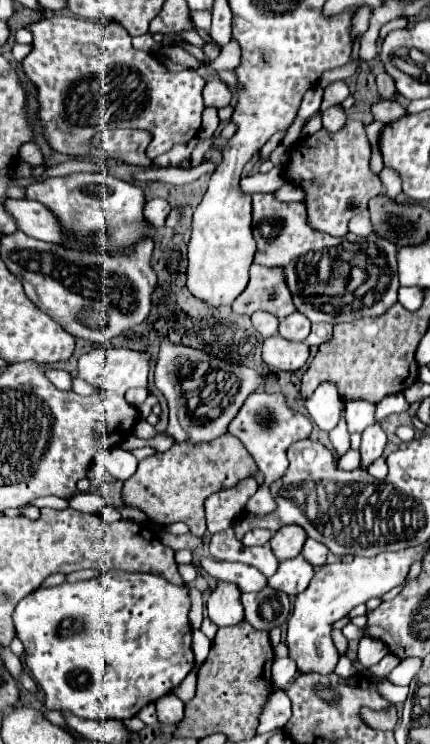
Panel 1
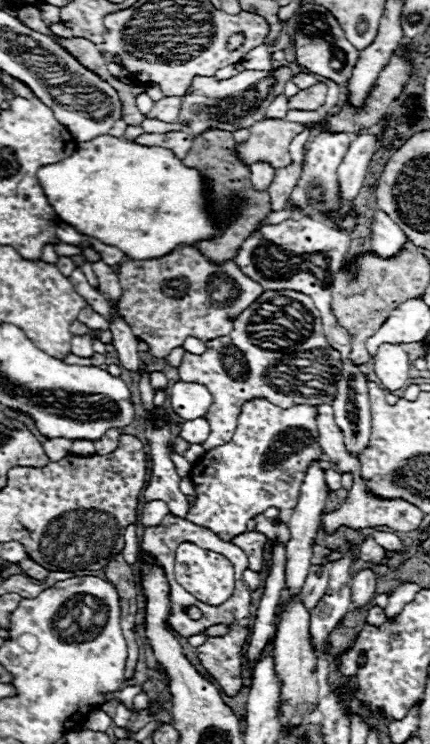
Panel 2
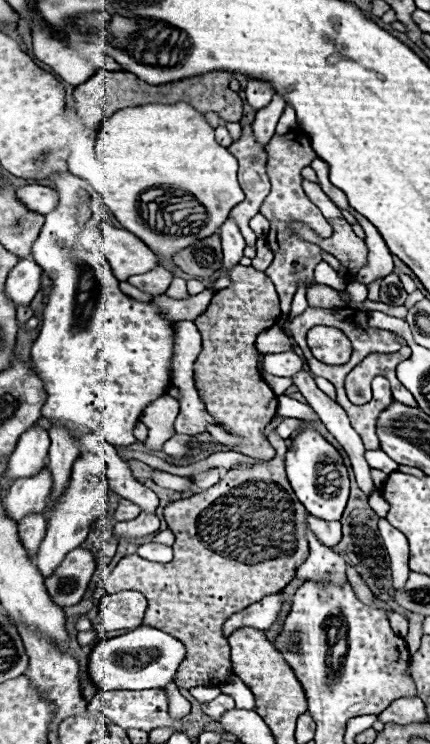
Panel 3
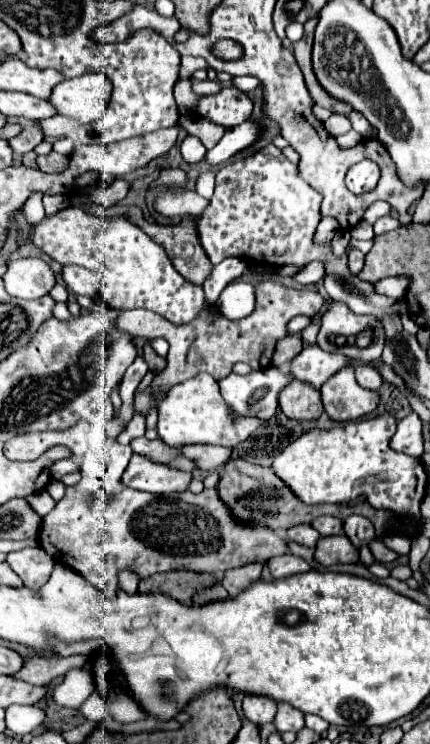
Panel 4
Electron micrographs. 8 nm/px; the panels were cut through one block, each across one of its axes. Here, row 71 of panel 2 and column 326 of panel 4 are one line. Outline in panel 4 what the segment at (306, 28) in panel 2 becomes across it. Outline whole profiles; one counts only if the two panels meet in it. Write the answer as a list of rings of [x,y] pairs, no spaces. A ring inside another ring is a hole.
[[[330,302],[328,310],[322,314],[322,324],[320,332],[316,338],[316,344],[330,354],[342,354],[346,358],[352,358],[356,362],[372,362],[382,356],[384,344],[386,344],[386,334],[384,334],[384,324],[374,318],[372,314],[354,314],[344,302]]]

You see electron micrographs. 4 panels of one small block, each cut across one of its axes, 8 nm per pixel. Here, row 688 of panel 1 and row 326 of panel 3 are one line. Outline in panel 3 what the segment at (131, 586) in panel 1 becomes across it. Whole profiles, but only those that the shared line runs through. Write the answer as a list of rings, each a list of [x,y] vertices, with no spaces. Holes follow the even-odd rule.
[[[70,172],[48,176],[42,184],[58,194],[58,204],[44,216],[46,224],[32,246],[34,260],[54,282],[52,294],[42,312],[44,324],[40,336],[32,346],[32,360],[36,362],[36,370],[46,382],[48,392],[42,416],[48,420],[66,420],[84,426],[90,432],[104,436],[114,446],[134,444],[134,424],[140,420],[144,408],[166,392],[168,378],[172,374],[170,358],[174,346],[174,326],[172,322],[160,318],[156,306],[136,302],[120,292],[108,258],[94,244],[94,234],[98,234],[106,212],[100,194],[88,182]]]

